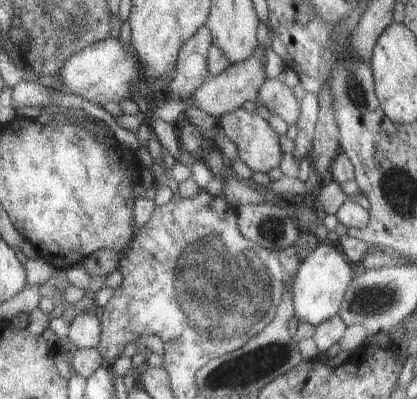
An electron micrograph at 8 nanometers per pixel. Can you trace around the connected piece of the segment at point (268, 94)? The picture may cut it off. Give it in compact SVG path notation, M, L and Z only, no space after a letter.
M278 79L266 80L257 90L255 103L263 105L270 114L277 115L287 126L297 121L299 100L294 97L293 89Z

